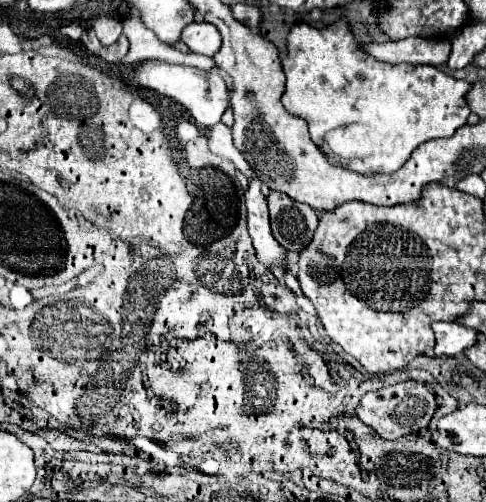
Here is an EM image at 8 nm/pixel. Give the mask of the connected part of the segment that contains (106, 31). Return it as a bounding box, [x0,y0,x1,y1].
[93,17,121,45]

